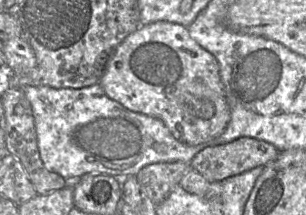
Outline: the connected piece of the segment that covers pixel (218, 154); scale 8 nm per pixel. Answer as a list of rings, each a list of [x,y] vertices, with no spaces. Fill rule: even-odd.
[[[244,137],[203,149],[188,166],[209,183],[216,183],[253,168],[264,167],[275,160],[279,153],[280,151],[272,144]]]

